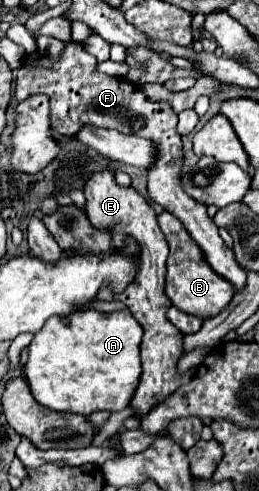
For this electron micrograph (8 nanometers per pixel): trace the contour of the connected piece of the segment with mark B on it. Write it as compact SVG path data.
M163 211L157 215L157 221L159 221L159 227L171 247L171 255L167 259L167 297L171 299L171 303L177 309L181 309L189 315L195 315L203 321L219 315L235 297L235 287L225 277L217 275L211 269L203 251L191 239L187 229L175 215L171 215L169 211Z

